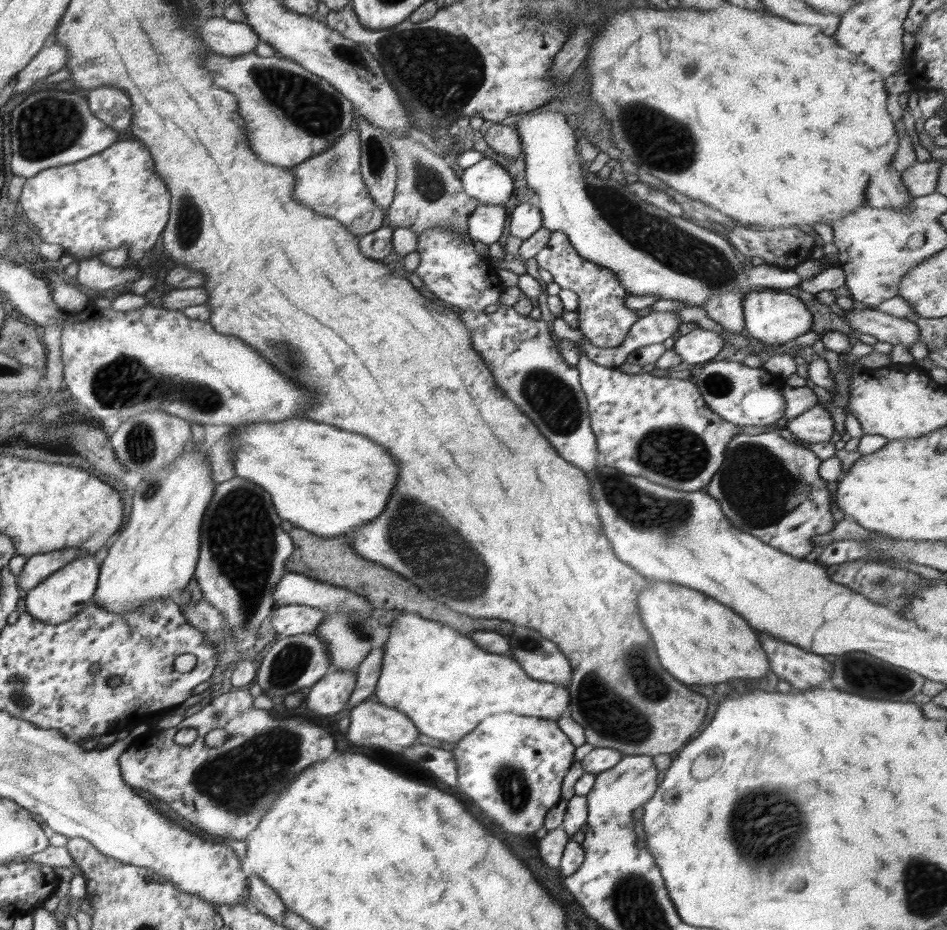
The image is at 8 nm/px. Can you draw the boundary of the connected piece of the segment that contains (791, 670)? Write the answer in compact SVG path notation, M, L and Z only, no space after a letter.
M758 632L758 640L768 656L770 671L779 680L786 680L795 691L818 685L828 685L834 672L827 657L802 649L799 645L782 641L766 632Z

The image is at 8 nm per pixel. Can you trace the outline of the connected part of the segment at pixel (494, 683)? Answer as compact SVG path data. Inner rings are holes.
M402 614L392 622L390 636L384 642L384 658L375 694L378 704L408 715L422 734L455 743L490 714L516 713L556 720L570 704L569 689L564 685L534 680L512 657L502 653L490 654L460 631L442 622L426 620L418 614Z

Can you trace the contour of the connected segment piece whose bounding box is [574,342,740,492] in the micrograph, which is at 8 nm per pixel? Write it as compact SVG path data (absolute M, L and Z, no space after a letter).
M577 342L574 344L576 352L580 354L579 364L575 368L579 371L579 382L581 388L587 397L588 412L590 417L591 430L594 436L596 436L598 453L602 454L606 467L618 469L623 473L632 476L646 477L649 481L654 481L656 484L666 485L666 487L682 490L683 492L694 492L704 490L705 486L710 483L712 477L719 471L719 468L724 462L724 451L726 451L726 445L730 442L732 437L740 434L739 427L736 424L726 422L720 415L714 414L714 411L707 407L707 404L699 394L698 388L694 383L686 380L677 380L676 378L656 378L652 374L624 374L618 368L605 367L595 364L592 360L586 356L586 353L580 349Z

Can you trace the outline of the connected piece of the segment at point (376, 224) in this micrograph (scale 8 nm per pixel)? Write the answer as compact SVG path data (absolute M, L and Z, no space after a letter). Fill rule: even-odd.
M350 127L328 149L300 162L300 164L294 165L291 167L291 170L292 174L294 174L292 198L298 200L298 204L302 204L304 208L310 208L314 214L338 220L348 232L351 232L358 238L382 227L382 221L386 215L385 210L378 208L374 198L368 194L361 174L361 146L358 128Z

